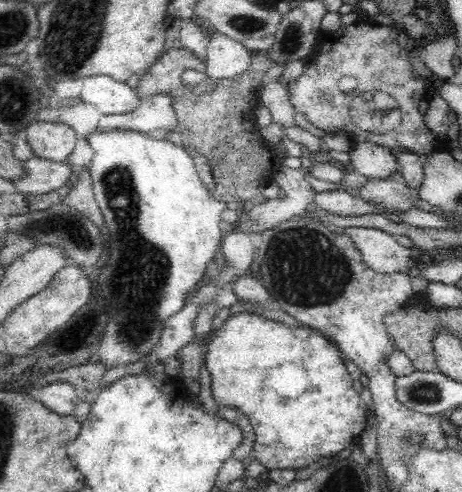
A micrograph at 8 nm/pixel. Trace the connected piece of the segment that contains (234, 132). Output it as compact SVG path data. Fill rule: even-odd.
M172 47L170 50L162 52L155 64L142 74L141 81L137 86L137 98L142 100L142 102L153 95L172 95L172 106L175 108L178 121L180 121L177 130L177 133L180 134L180 140L182 140L184 145L189 144L194 147L195 150L204 156L205 161L211 164L211 173L218 184L214 191L214 198L224 204L231 201L240 202L242 199L242 201L247 201L249 206L258 205L263 200L261 189L266 184L275 182L273 176L278 168L281 167L280 155L270 143L264 139L253 139L258 132L254 112L260 100L260 84L263 82L265 73L273 68L276 63L268 57L267 52L264 50L250 50L250 52L251 64L245 74L232 79L216 79L214 80L216 87L211 91L207 91L202 87L192 88L181 80L182 73L186 70L195 70L208 76L206 58L200 59L200 57L196 57L187 48Z

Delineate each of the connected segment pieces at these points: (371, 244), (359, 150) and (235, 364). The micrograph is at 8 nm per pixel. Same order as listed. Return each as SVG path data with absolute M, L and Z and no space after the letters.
M345 227L341 229L360 250L363 261L374 270L382 274L394 272L408 272L408 260L413 249L404 247L395 237L376 228Z
M355 140L349 153L354 172L370 179L385 179L400 173L398 159L385 146L366 140Z
M243 310L229 316L223 325L214 331L214 338L209 340L208 350L205 355L206 368L211 374L212 396L219 406L234 406L248 414L250 422L256 435L256 444L251 450L250 458L258 460L262 466L266 466L268 470L284 470L284 468L304 468L312 462L316 462L318 458L326 458L326 454L336 454L340 450L344 450L350 443L357 443L361 432L367 423L367 407L366 403L360 399L360 394L356 393L352 388L353 378L345 367L341 351L336 347L336 343L332 343L320 331L303 326L290 326L284 322L268 319L257 313L243 312Z

